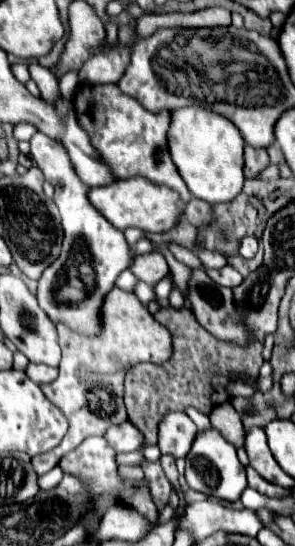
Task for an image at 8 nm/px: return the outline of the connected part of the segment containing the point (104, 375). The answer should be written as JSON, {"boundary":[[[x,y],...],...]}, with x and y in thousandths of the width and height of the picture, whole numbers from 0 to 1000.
{"boundary":[[[380,527],[346,560],[346,612],[332,615],[285,615],[244,601],[231,601],[224,593],[197,590],[197,612],[203,612],[203,634],[210,634],[210,663],[203,663],[203,685],[183,700],[169,703],[142,703],[142,718],[149,725],[183,740],[197,744],[237,769],[237,784],[231,784],[231,795],[217,799],[217,806],[203,810],[203,817],[190,817],[190,824],[163,828],[163,832],[136,832],[122,839],[108,839],[108,853],[115,853],[115,864],[136,872],[136,868],[156,868],[169,864],[217,832],[231,832],[237,824],[251,824],[258,817],[278,813],[278,806],[292,806],[298,799],[353,799],[353,791],[386,780],[386,777],[407,777],[407,773],[427,773],[434,762],[427,762],[427,747],[420,747],[420,689],[427,681],[475,667],[475,663],[556,663],[569,659],[569,641],[563,641],[563,630],[569,623],[569,608],[529,593],[529,586],[515,582],[515,575],[488,564],[488,557],[475,557],[475,549],[447,538],[447,535],[420,535],[407,527]]]}

